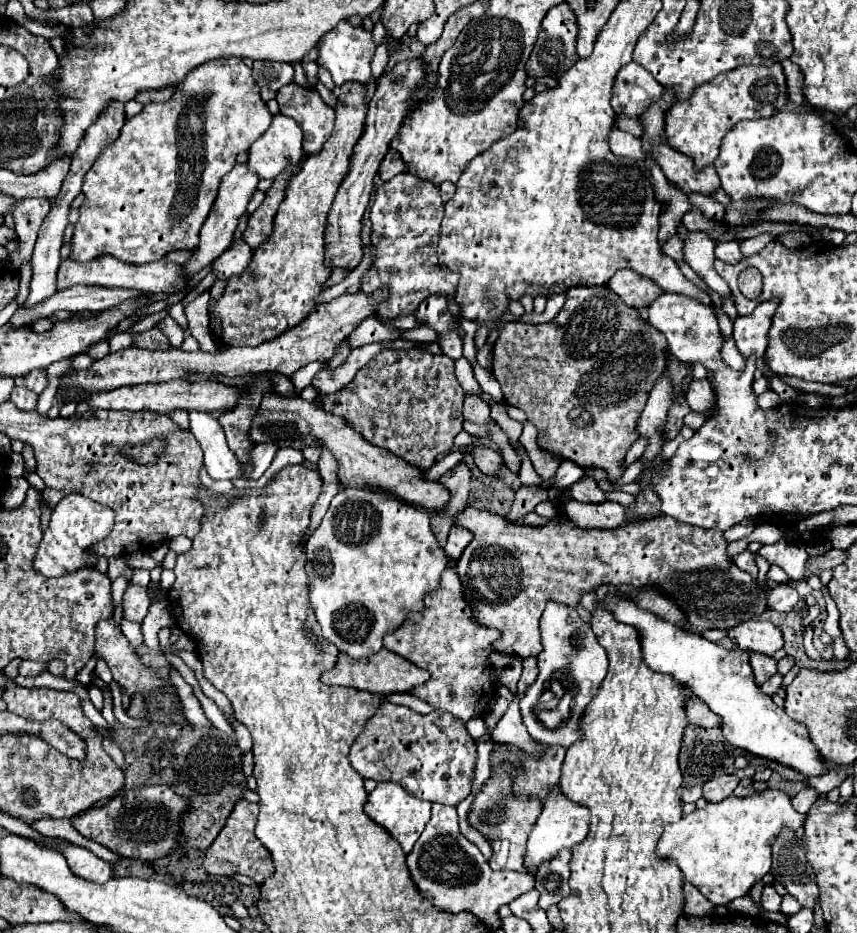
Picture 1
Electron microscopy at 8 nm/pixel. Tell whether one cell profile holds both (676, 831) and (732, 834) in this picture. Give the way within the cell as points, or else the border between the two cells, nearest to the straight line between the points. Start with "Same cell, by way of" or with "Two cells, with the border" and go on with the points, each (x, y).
Same cell, by way of (705, 837)

